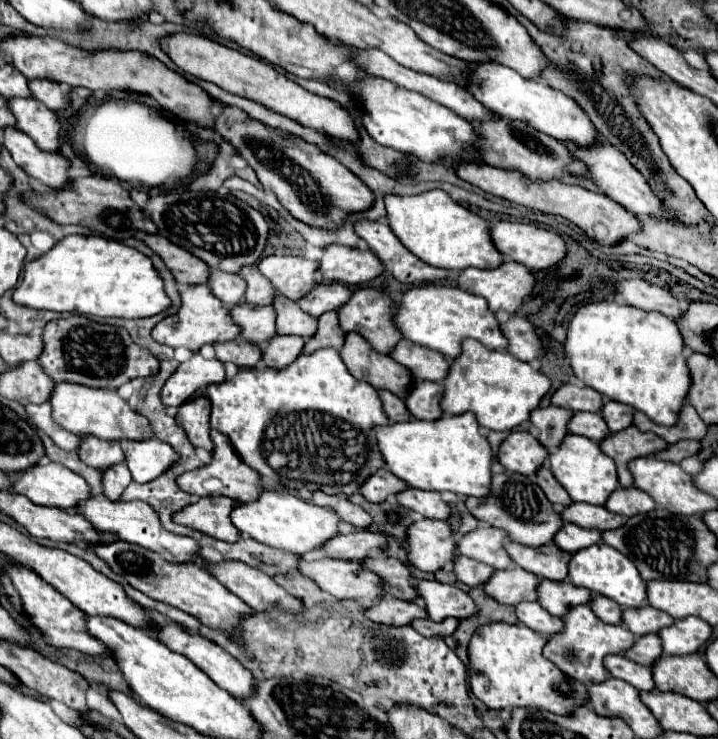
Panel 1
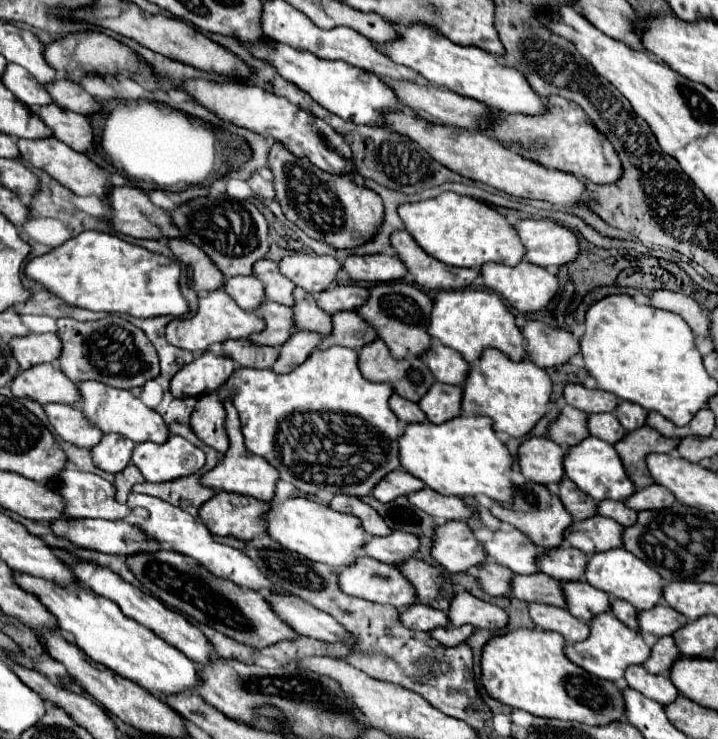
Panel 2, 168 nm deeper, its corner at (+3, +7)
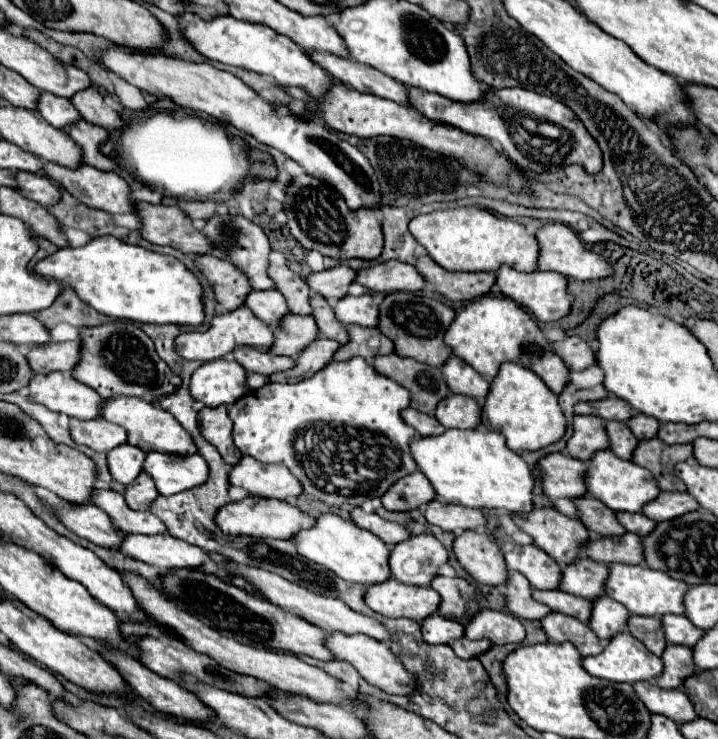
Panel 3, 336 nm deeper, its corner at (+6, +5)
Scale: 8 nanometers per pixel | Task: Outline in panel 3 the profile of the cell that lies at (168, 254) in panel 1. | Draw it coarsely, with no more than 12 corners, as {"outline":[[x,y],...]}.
{"outline":[[196,256],[216,300],[232,312],[252,286],[242,270],[216,256]]}

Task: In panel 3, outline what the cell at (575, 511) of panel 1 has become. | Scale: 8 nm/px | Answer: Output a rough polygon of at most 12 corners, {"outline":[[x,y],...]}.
{"outline":[[618,512],[628,532],[648,536],[656,522],[644,514]]}

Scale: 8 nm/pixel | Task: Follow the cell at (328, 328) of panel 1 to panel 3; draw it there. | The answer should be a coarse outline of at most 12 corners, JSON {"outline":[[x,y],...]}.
{"outline":[[348,326],[350,342],[336,352],[338,362],[354,356],[372,362],[394,352],[378,328]]}

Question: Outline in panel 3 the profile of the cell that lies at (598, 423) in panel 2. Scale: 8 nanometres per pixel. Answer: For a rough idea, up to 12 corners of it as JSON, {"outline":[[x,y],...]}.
{"outline":[[606,424],[612,452],[630,460],[638,438],[628,424]]}

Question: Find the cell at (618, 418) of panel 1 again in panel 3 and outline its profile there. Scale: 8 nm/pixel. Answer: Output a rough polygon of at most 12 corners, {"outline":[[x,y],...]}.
{"outline":[[644,414],[628,420],[638,440],[656,438],[660,422]]}

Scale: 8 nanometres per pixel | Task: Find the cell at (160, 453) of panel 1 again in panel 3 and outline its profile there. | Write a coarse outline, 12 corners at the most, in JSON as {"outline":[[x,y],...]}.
{"outline":[[148,452],[144,470],[162,496],[208,480],[200,454]]}

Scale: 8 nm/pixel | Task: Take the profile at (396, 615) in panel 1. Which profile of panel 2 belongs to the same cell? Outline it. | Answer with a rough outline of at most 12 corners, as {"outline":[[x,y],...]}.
{"outline":[[425,604],[399,612],[403,626],[433,630],[447,626],[447,614]]}

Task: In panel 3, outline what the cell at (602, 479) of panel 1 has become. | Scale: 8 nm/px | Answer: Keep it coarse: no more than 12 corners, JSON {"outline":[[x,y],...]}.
{"outline":[[596,452],[590,494],[614,512],[642,512],[660,494],[652,472]]}

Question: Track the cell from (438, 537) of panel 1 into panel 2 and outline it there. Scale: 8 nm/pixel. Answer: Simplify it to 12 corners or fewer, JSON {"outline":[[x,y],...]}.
{"outline":[[435,526],[431,558],[447,572],[487,560],[469,526]]}

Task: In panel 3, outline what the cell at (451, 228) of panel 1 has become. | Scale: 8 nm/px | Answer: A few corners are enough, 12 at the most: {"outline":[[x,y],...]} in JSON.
{"outline":[[476,206],[416,216],[410,234],[446,270],[538,268],[522,224]]}

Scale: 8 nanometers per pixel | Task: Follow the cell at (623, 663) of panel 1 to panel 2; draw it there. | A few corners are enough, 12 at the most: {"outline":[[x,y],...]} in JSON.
{"outline":[[629,666],[625,680],[633,690],[659,704],[679,694],[667,676]]}

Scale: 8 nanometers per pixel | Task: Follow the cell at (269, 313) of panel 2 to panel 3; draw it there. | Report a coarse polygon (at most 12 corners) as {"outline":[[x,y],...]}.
{"outline":[[288,316],[270,352],[298,358],[318,338],[312,316]]}

